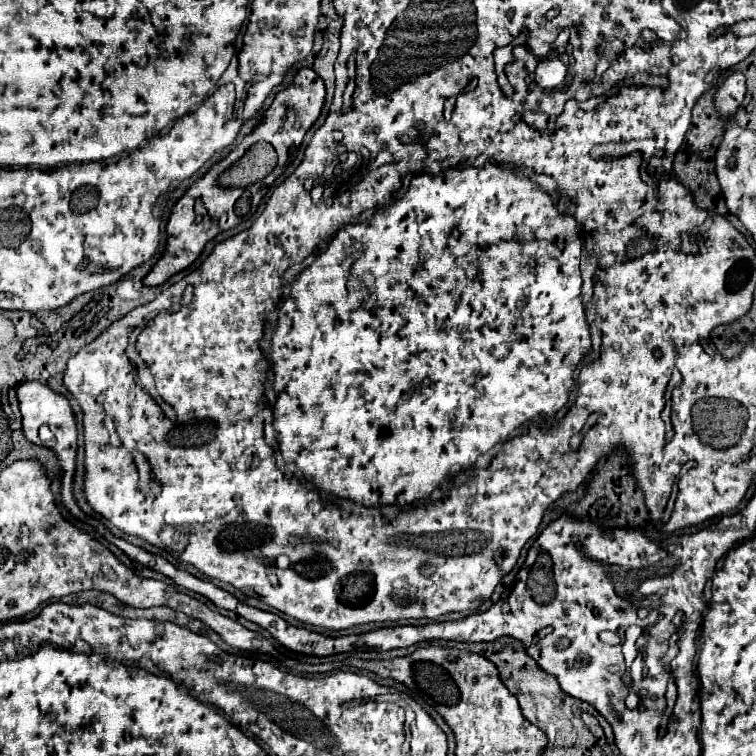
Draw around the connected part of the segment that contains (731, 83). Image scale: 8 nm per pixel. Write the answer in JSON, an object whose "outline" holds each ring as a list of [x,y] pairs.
{"outline":[[[730,74],[724,84],[718,88],[716,92],[716,108],[718,108],[718,114],[724,116],[724,118],[730,118],[736,108],[742,104],[742,98],[744,98],[744,92],[746,92],[746,84],[744,84],[744,74]]]}

